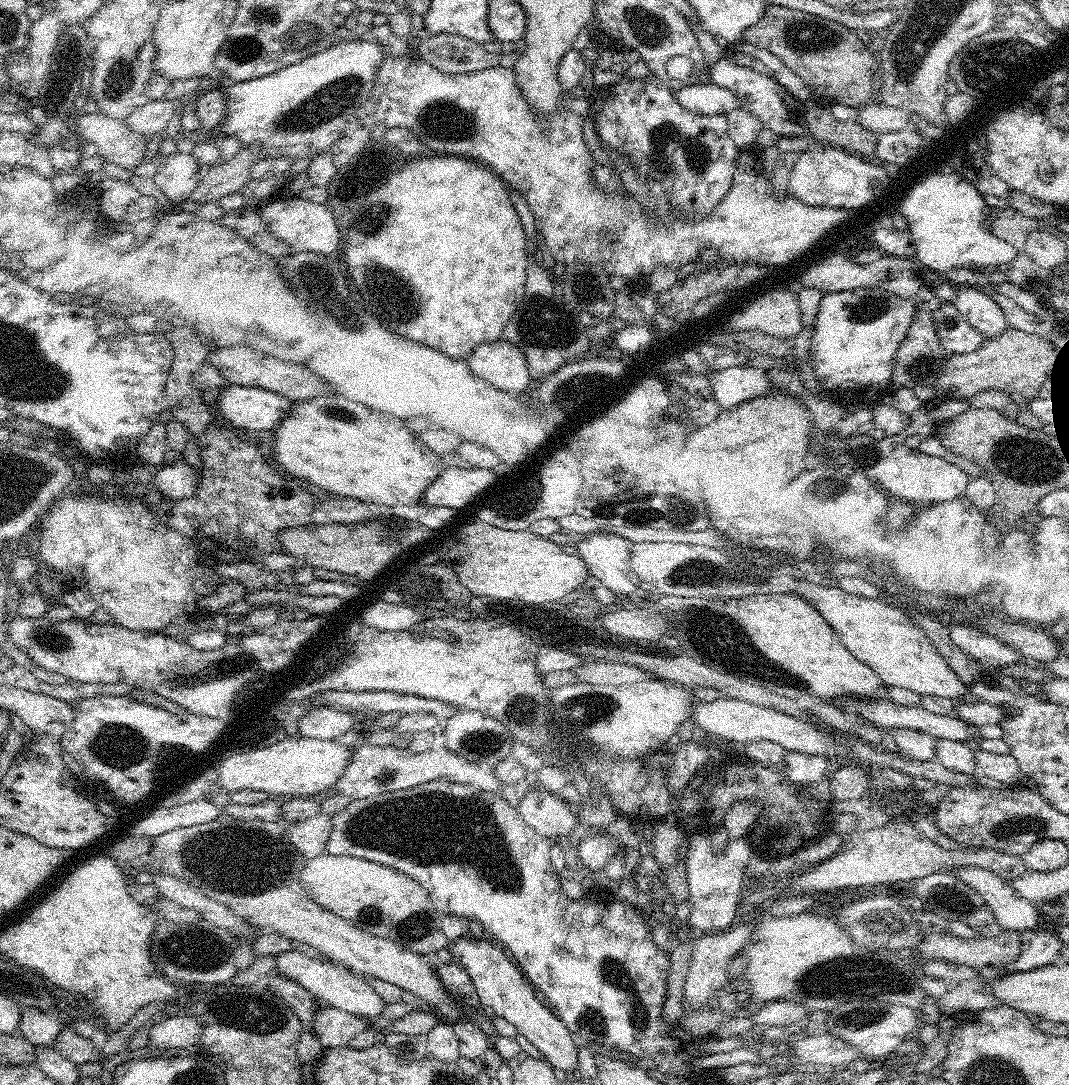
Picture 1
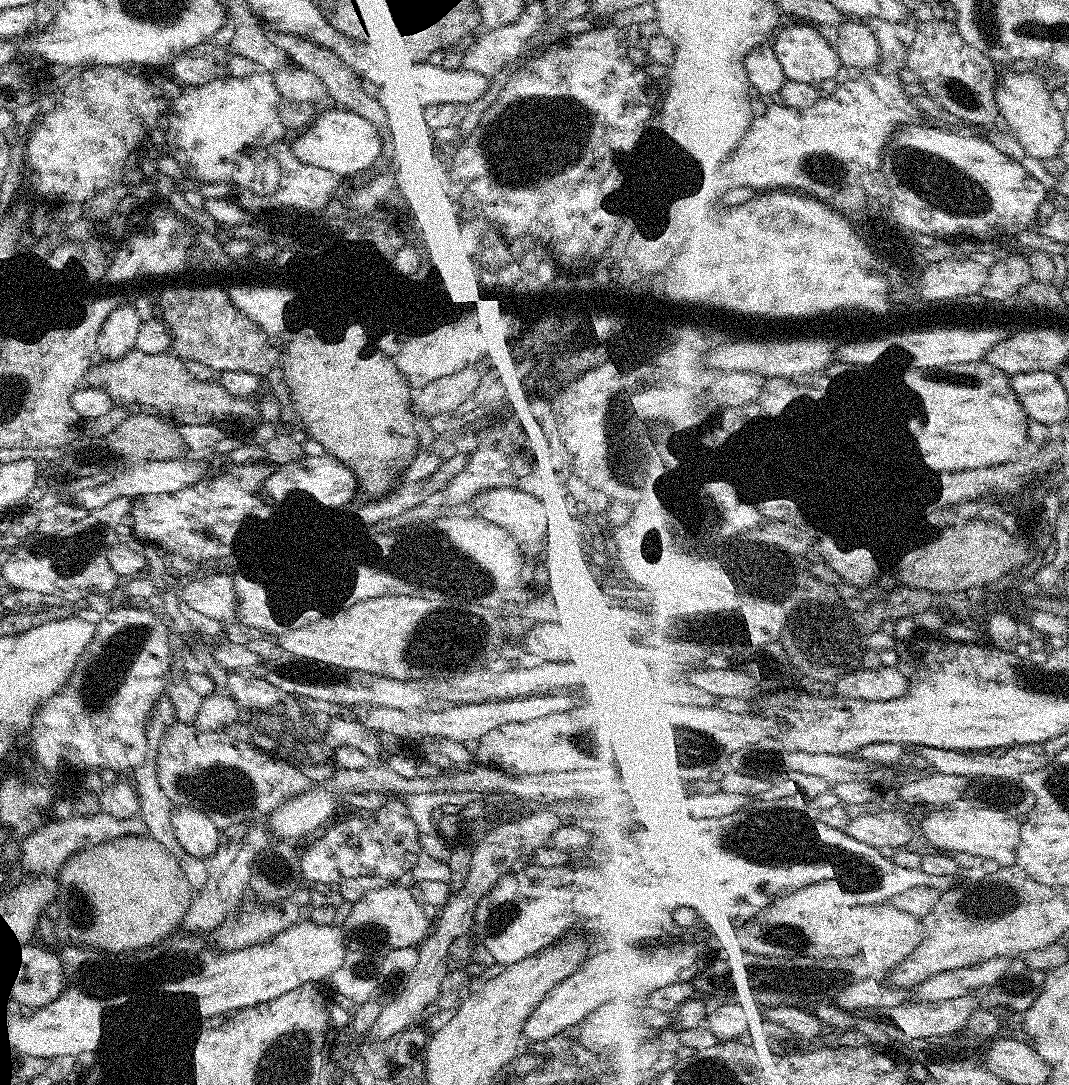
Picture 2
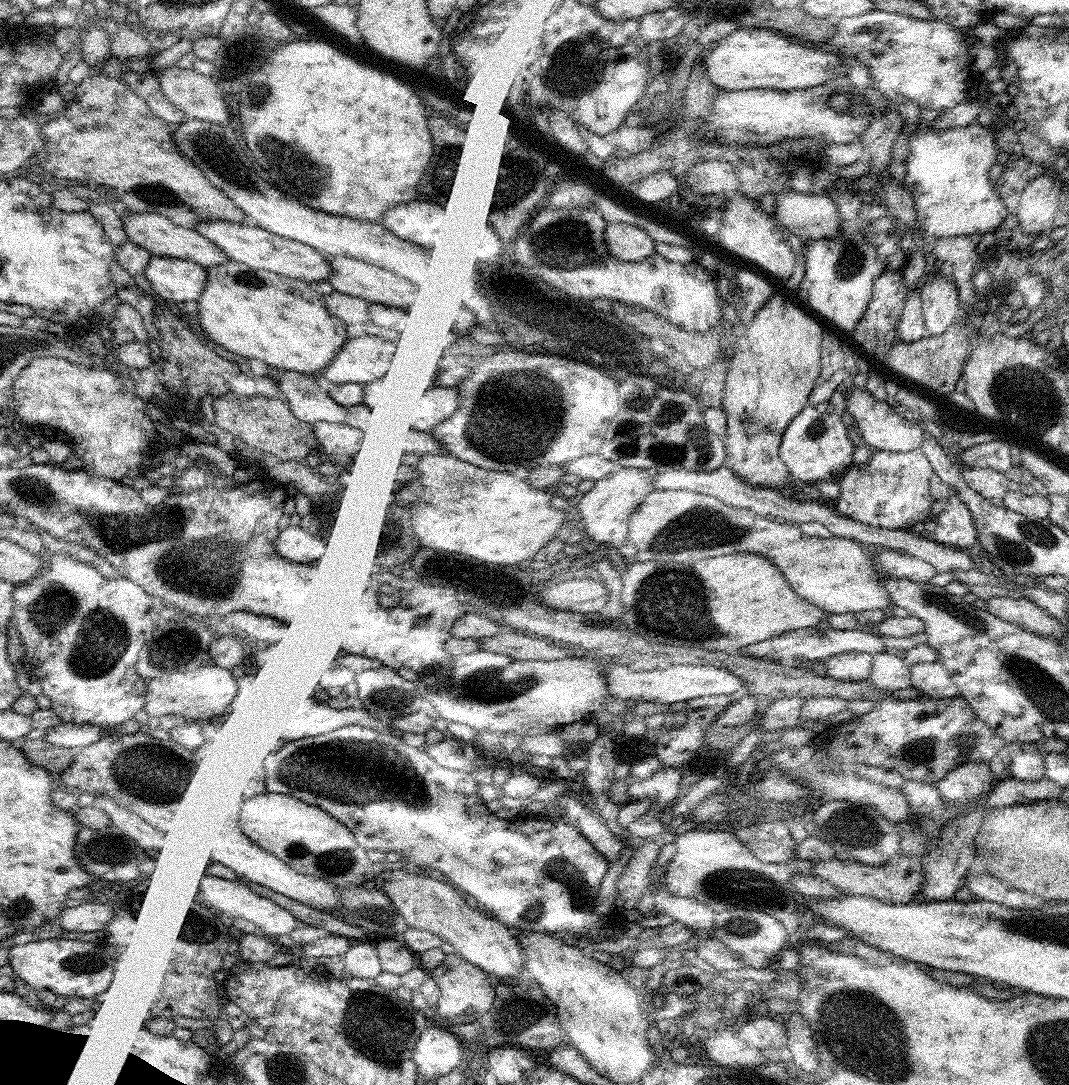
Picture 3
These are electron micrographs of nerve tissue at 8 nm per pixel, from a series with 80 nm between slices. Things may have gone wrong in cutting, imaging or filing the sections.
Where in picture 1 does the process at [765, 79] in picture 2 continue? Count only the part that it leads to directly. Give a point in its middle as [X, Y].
[507, 18]

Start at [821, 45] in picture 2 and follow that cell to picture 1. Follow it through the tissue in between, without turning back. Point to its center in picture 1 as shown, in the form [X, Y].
[464, 12]

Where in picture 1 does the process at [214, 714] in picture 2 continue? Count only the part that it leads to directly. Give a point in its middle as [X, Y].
[955, 756]

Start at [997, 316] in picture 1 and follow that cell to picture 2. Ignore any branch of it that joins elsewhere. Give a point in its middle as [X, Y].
[117, 336]

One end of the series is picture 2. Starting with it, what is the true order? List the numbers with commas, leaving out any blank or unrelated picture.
2, 3, 1

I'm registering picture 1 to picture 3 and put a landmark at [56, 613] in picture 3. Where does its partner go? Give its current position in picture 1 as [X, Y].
[121, 753]

